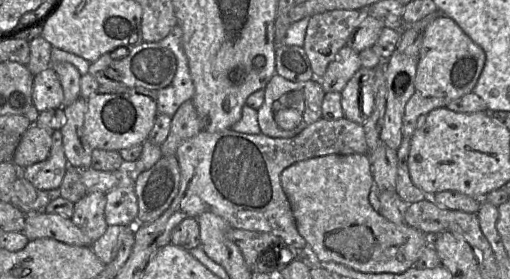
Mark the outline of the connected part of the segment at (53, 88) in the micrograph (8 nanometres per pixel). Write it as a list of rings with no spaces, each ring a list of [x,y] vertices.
[[[51,67],[34,76],[32,102],[39,112],[62,108],[63,101],[62,85]]]

